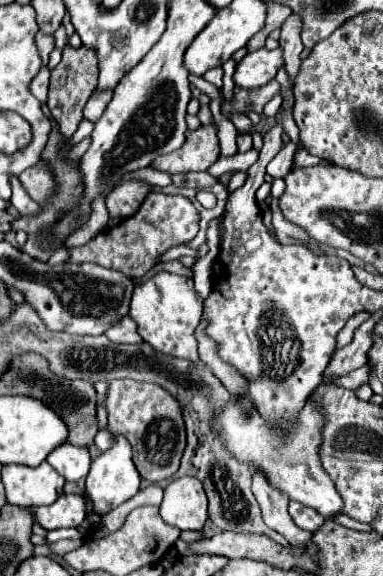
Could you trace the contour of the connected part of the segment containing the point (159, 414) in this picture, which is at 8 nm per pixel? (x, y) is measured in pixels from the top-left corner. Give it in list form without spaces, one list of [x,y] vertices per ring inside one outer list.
[[[112,380],[100,402],[108,412],[108,430],[124,436],[132,446],[132,460],[140,478],[156,484],[178,472],[186,448],[186,428],[180,402],[158,384],[138,380]]]

